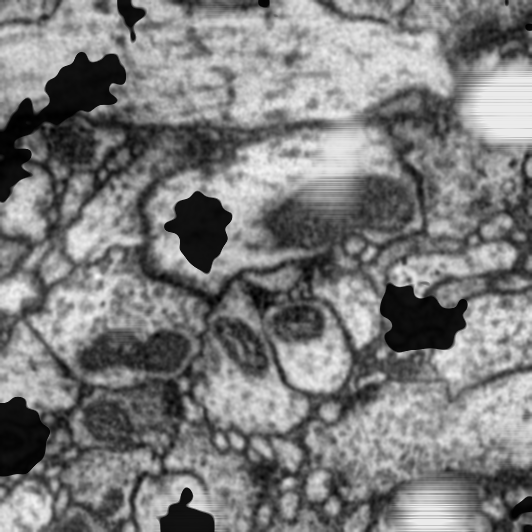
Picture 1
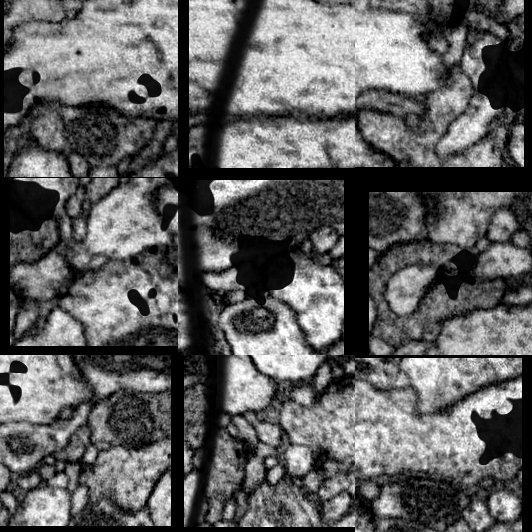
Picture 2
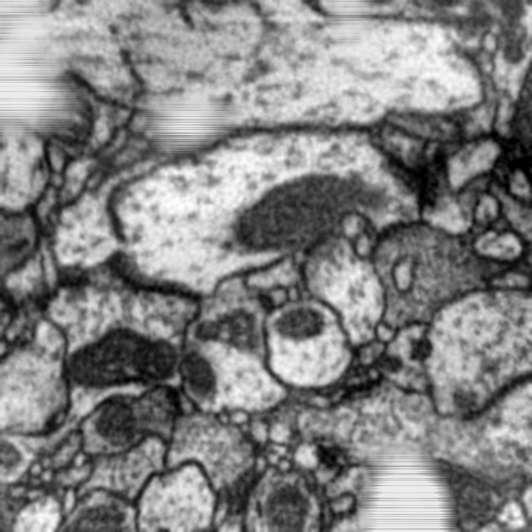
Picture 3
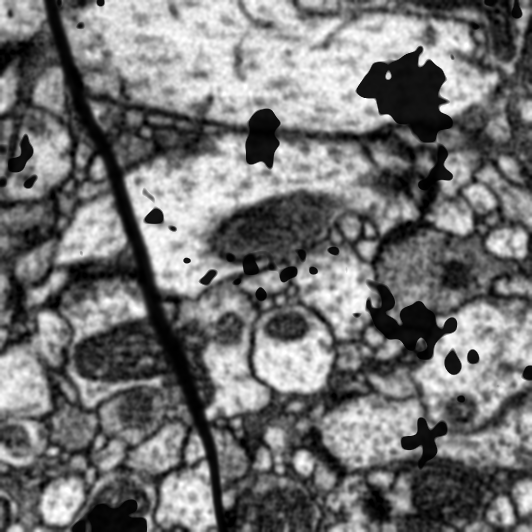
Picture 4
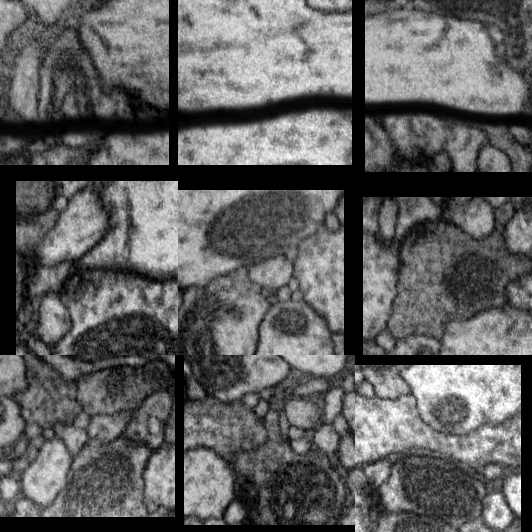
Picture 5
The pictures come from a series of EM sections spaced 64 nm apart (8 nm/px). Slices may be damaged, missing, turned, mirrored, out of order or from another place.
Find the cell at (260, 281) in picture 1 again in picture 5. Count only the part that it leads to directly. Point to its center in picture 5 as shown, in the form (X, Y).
(276, 272)

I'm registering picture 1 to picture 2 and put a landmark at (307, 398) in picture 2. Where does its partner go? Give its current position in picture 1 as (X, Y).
(335, 415)

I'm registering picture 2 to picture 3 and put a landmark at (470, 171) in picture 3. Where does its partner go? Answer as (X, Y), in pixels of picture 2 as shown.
(455, 153)

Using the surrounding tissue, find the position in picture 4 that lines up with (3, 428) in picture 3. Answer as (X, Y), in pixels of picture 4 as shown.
(12, 414)

